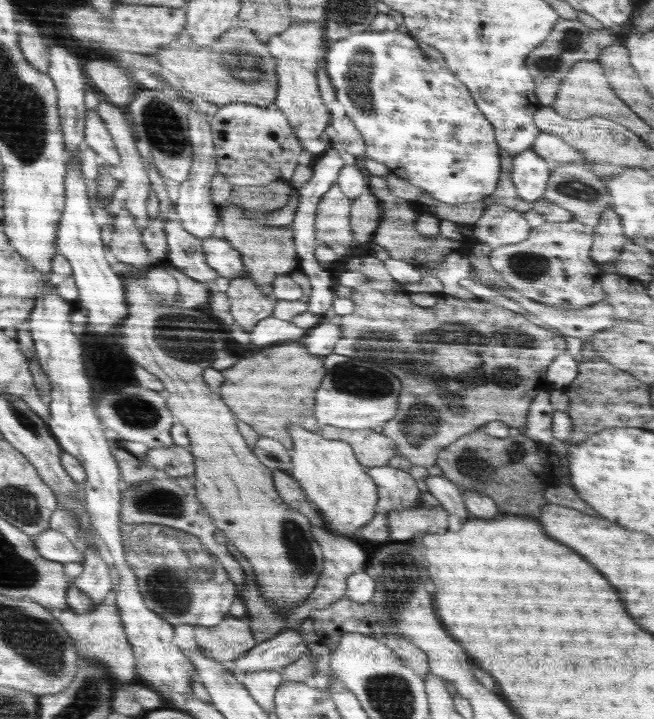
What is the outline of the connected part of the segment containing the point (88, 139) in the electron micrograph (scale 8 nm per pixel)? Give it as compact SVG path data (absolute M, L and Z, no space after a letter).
M87 111L85 114L84 142L94 150L98 160L102 160L104 164L116 166L120 162L113 138L96 111Z

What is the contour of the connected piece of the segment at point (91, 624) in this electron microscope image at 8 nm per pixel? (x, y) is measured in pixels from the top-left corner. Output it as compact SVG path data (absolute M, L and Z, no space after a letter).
M110 591L107 597L91 612L90 615L82 616L74 614L70 608L62 610L58 614L58 620L64 630L76 643L77 653L84 660L96 659L103 664L114 682L130 683L138 679L135 672L135 656L133 648L127 639L123 624L119 619L119 613L115 607L115 593Z

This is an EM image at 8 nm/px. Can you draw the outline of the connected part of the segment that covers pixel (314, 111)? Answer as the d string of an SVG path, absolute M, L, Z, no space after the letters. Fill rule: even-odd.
M293 20L284 32L270 38L267 44L271 57L275 60L278 81L278 94L274 104L285 114L303 150L311 152L313 158L318 158L318 154L332 144L330 138L324 133L332 113L322 102L316 80L319 60L323 57L325 39L322 26L318 26L318 23Z

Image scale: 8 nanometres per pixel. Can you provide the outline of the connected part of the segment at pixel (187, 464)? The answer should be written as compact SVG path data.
M172 445L150 448L142 462L155 468L163 478L176 478L195 474L194 457L189 448Z

